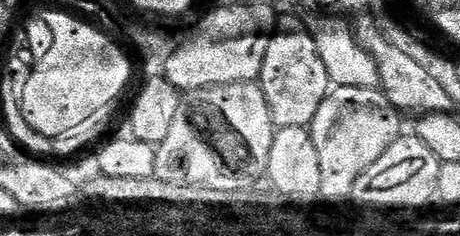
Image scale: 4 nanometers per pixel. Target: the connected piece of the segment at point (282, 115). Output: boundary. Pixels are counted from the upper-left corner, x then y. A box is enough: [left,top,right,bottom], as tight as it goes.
[258,28,330,129]

